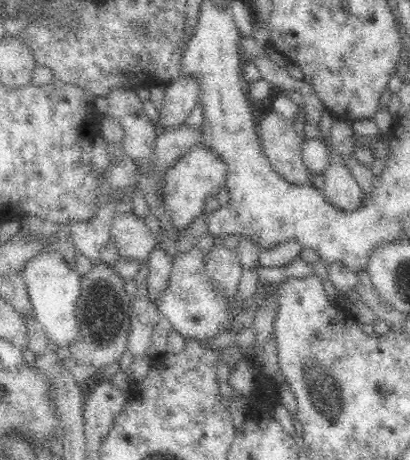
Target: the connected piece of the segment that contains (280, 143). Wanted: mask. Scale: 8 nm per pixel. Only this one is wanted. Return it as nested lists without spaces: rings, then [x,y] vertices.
[[[269,110],[257,123],[257,133],[275,174],[295,185],[312,184],[312,175],[304,167],[301,157],[305,138],[296,135],[294,124],[280,113]]]

